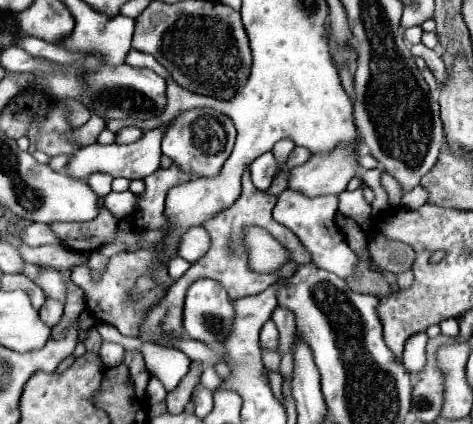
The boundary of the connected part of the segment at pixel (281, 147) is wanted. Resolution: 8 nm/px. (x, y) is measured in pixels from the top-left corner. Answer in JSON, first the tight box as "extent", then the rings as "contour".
{"extent":[272,138,294,172],"contour":[[[288,138],[276,142],[276,146],[272,148],[272,154],[274,154],[276,162],[278,162],[278,172],[282,172],[286,168],[286,160],[288,160],[288,156],[290,156],[292,150],[294,150],[294,142],[288,140]]]}

